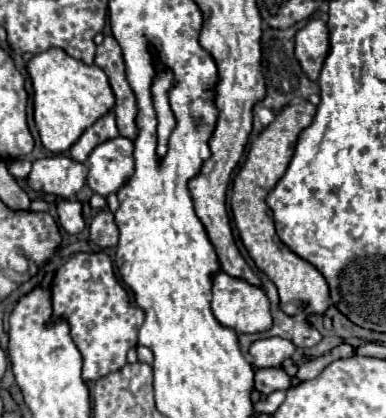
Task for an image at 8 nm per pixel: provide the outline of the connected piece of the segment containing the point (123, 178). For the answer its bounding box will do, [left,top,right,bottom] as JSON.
[86,136,134,198]

